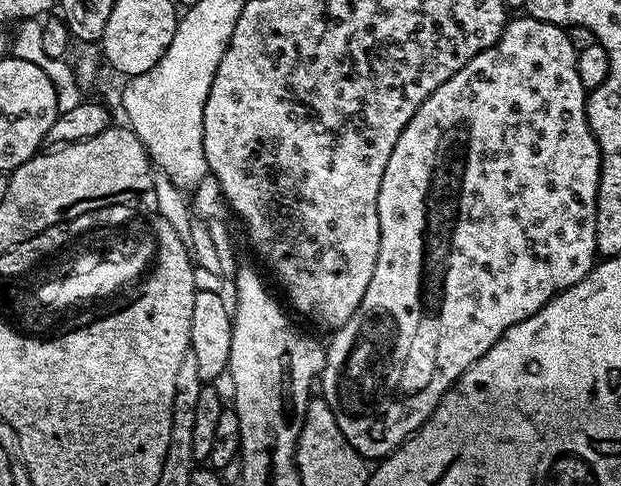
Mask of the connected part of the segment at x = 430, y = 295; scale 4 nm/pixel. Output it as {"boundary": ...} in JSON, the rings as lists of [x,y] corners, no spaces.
{"boundary":[[[523,17],[523,19],[511,18],[507,22],[505,29],[502,30],[501,37],[490,48],[484,49],[476,58],[468,61],[468,65],[464,69],[460,69],[456,75],[448,77],[448,81],[444,81],[444,85],[440,85],[440,89],[436,89],[436,93],[432,93],[428,97],[428,101],[424,101],[424,105],[420,105],[420,109],[416,109],[412,121],[408,121],[408,125],[404,129],[402,139],[396,141],[396,149],[392,149],[392,157],[388,157],[388,169],[384,173],[384,181],[380,181],[380,197],[378,198],[378,216],[380,217],[378,267],[372,269],[372,281],[368,281],[369,288],[364,289],[362,305],[356,309],[356,313],[352,317],[348,317],[345,325],[329,336],[330,343],[328,342],[326,347],[328,361],[324,365],[320,376],[320,387],[322,383],[321,398],[329,403],[332,413],[338,418],[340,433],[346,435],[346,440],[352,445],[352,449],[356,449],[356,453],[367,461],[381,461],[387,455],[393,453],[400,444],[406,442],[418,428],[424,426],[427,419],[434,412],[436,404],[450,390],[452,381],[457,379],[459,374],[466,371],[473,363],[480,361],[480,357],[484,353],[488,353],[488,349],[492,345],[496,345],[496,341],[502,338],[503,333],[510,326],[514,323],[519,323],[525,316],[536,313],[539,307],[543,307],[546,302],[559,295],[564,289],[576,285],[576,281],[583,279],[594,267],[596,256],[598,255],[598,246],[596,245],[596,201],[598,200],[598,186],[600,185],[600,173],[602,172],[602,154],[600,153],[600,145],[588,125],[588,117],[586,116],[586,97],[588,92],[584,85],[580,85],[580,72],[576,69],[578,47],[576,43],[570,40],[570,35],[571,32],[567,28],[556,23],[545,23],[539,19],[531,19],[529,17]]]}

